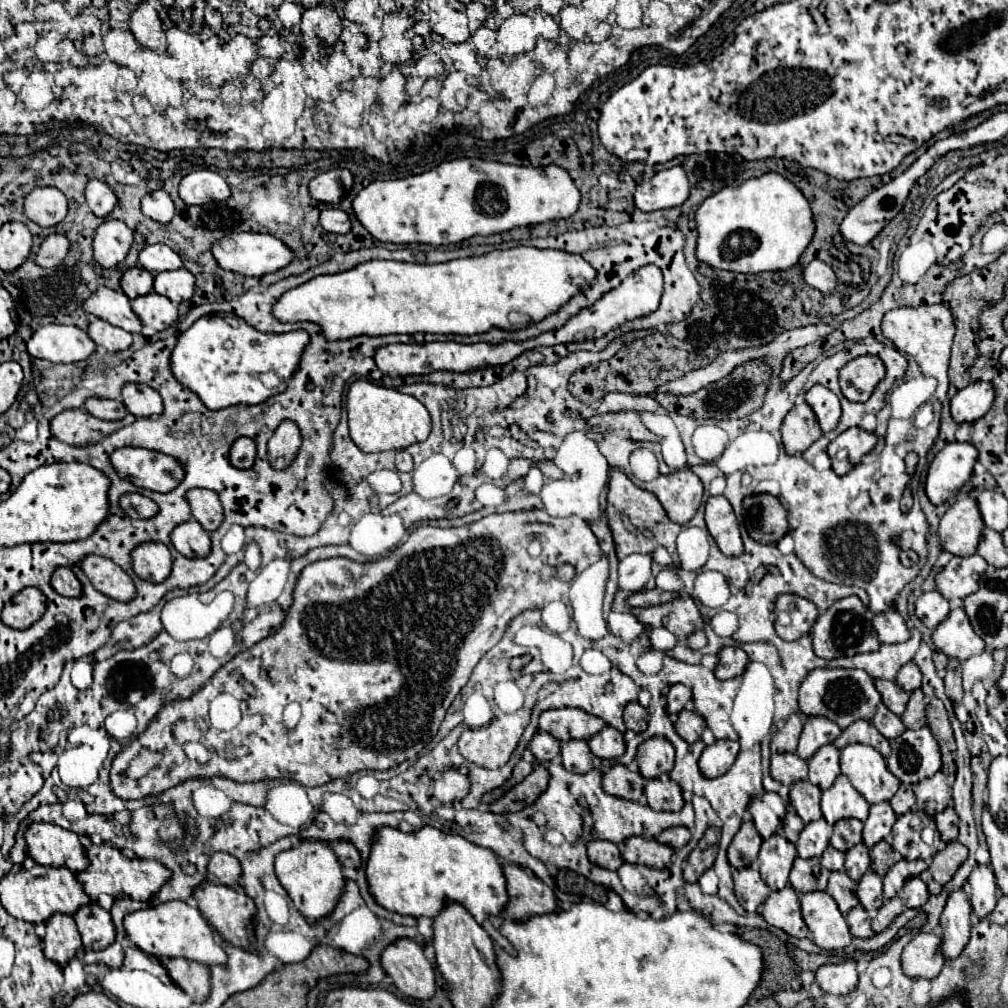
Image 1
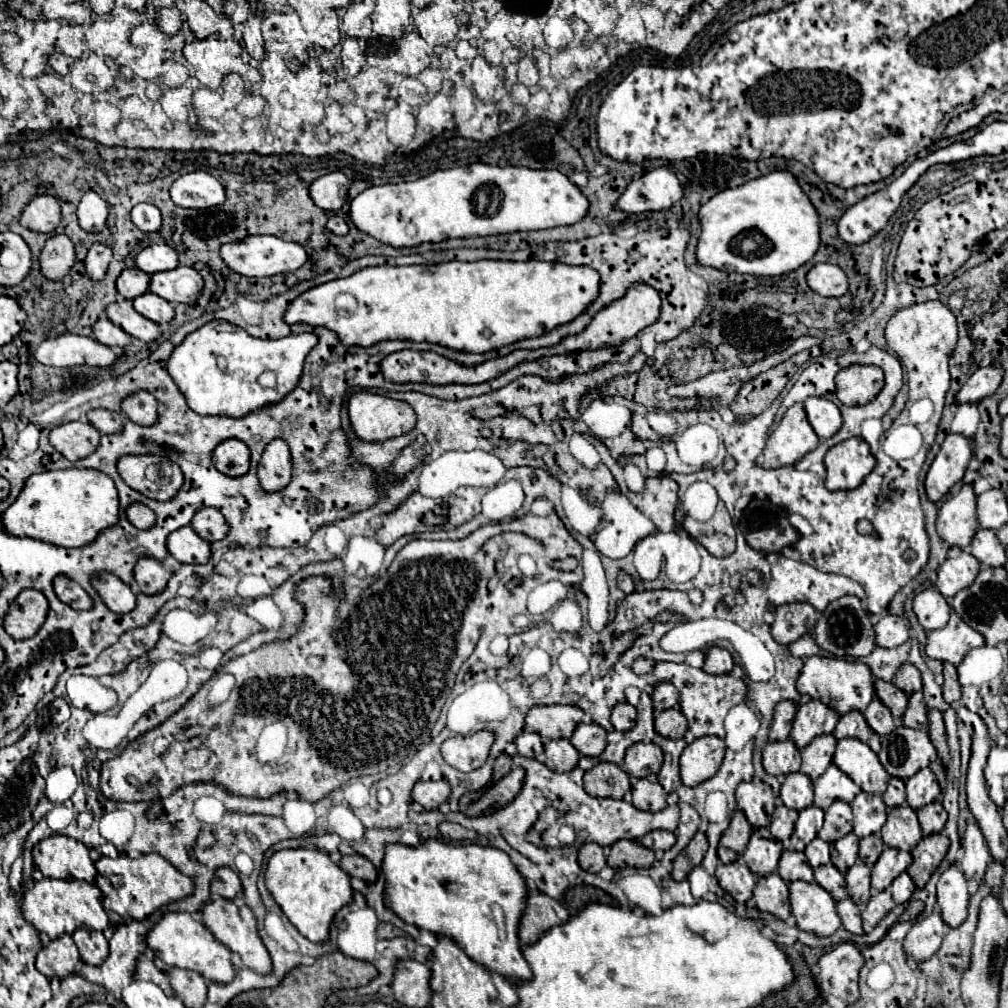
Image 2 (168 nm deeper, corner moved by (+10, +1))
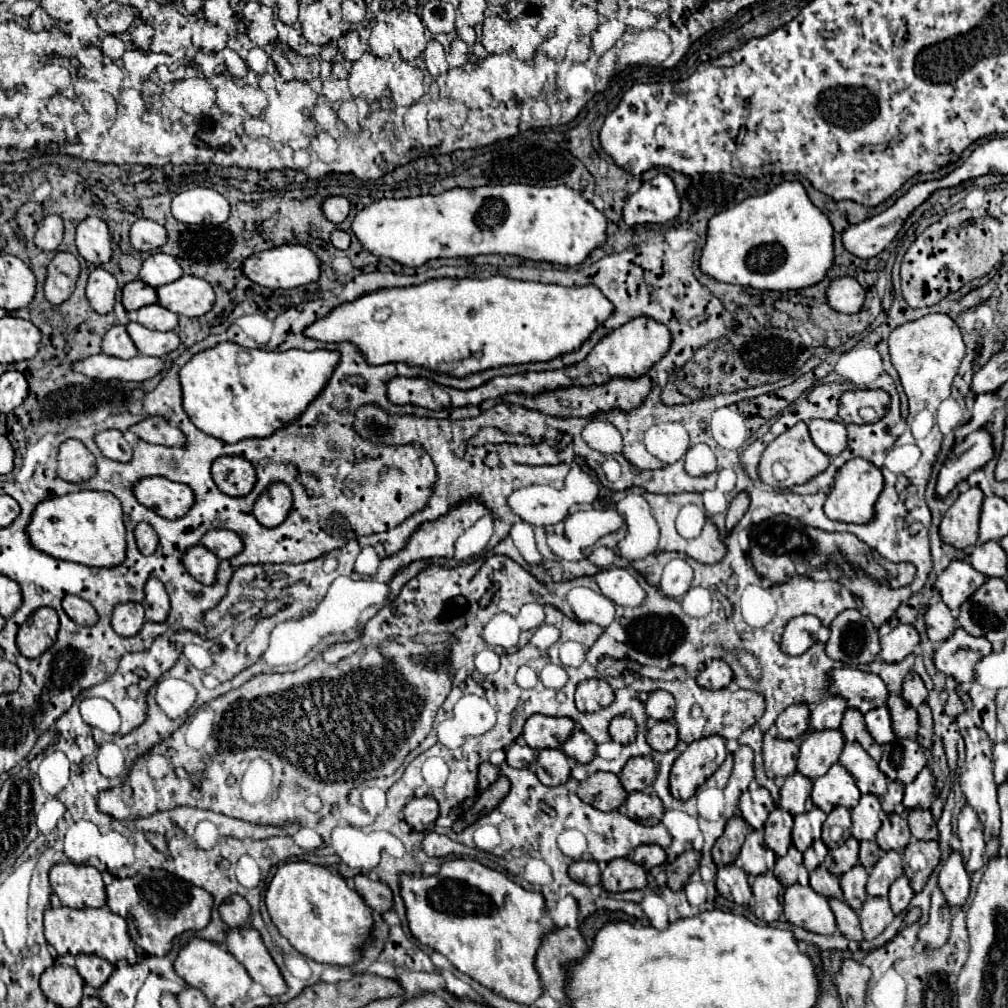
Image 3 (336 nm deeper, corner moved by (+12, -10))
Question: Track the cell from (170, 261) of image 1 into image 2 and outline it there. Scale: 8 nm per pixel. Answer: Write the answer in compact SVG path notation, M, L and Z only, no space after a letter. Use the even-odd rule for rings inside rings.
M152 244L138 254L136 266L148 274L174 270L178 266L178 254L168 244Z

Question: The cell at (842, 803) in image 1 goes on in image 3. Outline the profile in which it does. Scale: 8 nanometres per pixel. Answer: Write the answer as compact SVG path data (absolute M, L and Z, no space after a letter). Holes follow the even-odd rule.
M834 763L826 775L814 781L812 801L824 813L830 813L838 805L852 809L854 805L858 805L858 799L860 791L854 783L854 777L838 763Z

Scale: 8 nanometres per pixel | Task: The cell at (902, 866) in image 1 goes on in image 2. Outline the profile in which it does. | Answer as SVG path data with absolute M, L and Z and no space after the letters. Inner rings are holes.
M886 848L872 868L872 888L876 888L878 892L886 890L898 874L908 870L910 862L912 862L912 856L908 850Z

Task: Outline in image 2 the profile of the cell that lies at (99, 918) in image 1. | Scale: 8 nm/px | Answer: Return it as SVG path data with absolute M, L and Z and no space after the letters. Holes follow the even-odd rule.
M78 928L72 934L72 938L74 938L76 946L78 946L82 962L92 964L92 966L100 966L108 958L108 942L106 942L102 932Z

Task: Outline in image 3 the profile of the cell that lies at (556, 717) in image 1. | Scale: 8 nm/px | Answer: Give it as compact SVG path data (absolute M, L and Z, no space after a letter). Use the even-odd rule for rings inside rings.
M530 715L522 735L532 749L560 749L574 729L576 723L568 717Z

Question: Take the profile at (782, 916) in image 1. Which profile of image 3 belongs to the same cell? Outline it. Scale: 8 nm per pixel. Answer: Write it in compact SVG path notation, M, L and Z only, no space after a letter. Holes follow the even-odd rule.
M772 873L754 877L752 881L752 909L754 915L766 923L776 923L782 917L782 895L784 887L776 881Z

